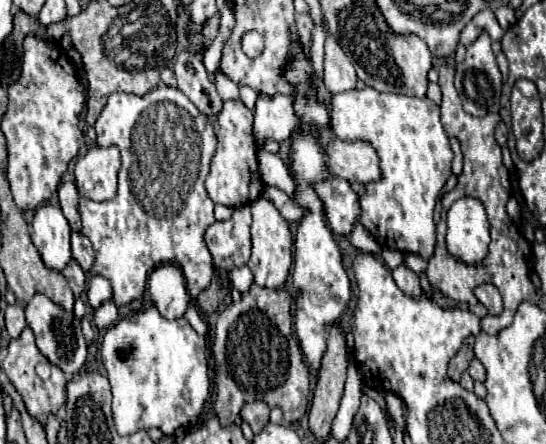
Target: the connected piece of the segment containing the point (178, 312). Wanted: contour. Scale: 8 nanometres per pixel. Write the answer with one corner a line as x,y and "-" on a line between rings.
160,266
150,274
150,298
160,306
164,318
180,318
190,304
188,290
178,266

